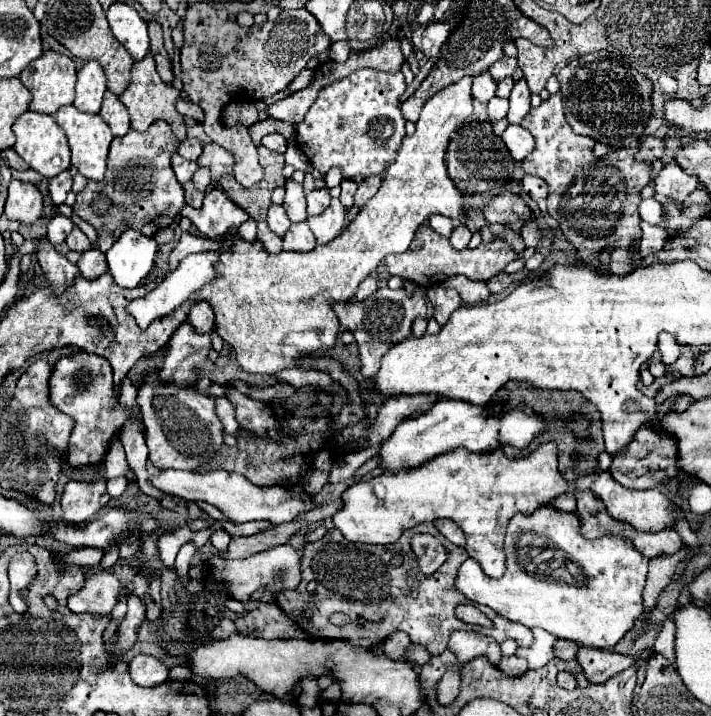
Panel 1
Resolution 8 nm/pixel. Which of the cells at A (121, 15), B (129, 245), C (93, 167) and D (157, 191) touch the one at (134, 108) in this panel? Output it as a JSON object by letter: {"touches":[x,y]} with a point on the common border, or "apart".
{"A":{"touches":[142,58]},"B":"apart","C":"apart","D":{"touches":[157,120]}}

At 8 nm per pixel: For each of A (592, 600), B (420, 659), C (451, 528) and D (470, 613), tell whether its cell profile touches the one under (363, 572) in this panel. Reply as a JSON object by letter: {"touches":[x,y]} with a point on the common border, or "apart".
{"A":{"touches":[484,604]},"B":{"touches":[424,648]},"C":{"touches":[446,537]},"D":{"touches":[469,622]}}

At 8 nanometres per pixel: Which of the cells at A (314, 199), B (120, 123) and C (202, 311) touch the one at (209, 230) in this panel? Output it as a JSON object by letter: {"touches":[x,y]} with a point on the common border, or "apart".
{"A":"apart","B":"apart","C":"apart"}

